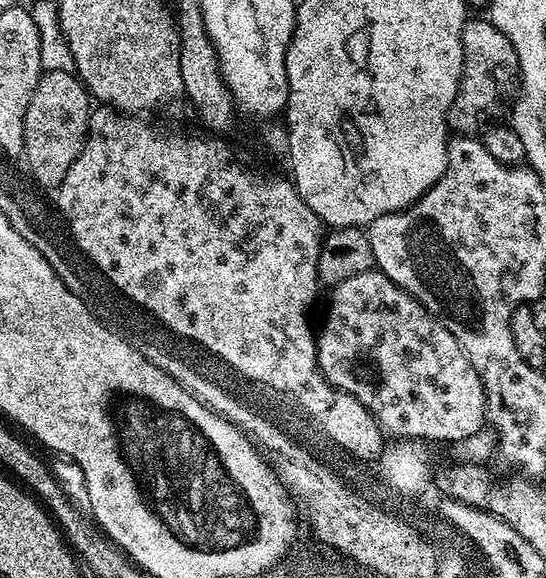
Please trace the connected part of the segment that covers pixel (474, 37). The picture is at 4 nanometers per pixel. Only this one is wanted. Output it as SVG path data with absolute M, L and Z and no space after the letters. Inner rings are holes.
M472 17L465 23L462 57L464 72L460 78L460 94L456 97L454 123L464 130L461 132L472 133L475 127L483 128L489 122L488 115L509 110L518 94L520 66L518 53L514 53L514 45L510 45L510 37L506 37L506 33L502 33L502 29L495 27L487 17Z

